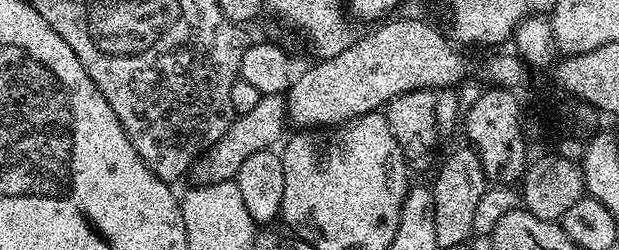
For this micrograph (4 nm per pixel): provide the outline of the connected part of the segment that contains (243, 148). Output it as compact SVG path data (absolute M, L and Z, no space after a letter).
M262 95L259 105L254 105L251 113L236 116L231 129L227 129L227 133L223 133L223 137L219 137L215 145L211 145L197 158L191 168L192 182L197 185L215 185L228 179L236 180L247 157L260 150L276 148L282 142L286 134L285 127L287 128L286 96Z

